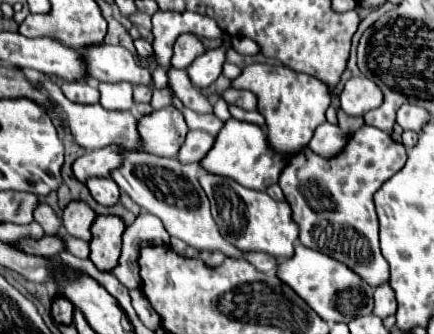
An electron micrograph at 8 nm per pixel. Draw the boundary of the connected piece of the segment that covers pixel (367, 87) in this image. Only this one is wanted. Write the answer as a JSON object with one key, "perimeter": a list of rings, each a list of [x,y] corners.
{"perimeter":[[[357,76],[345,82],[341,90],[341,110],[349,116],[363,116],[365,112],[377,108],[383,102],[383,92],[373,80]]]}

